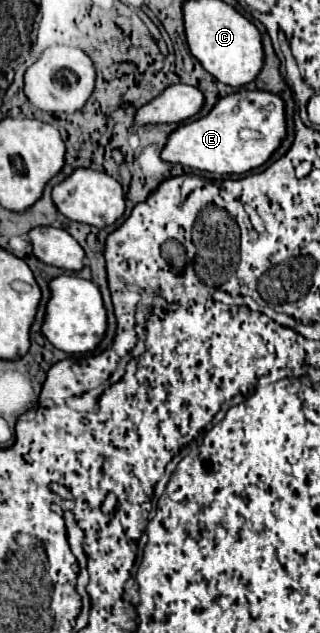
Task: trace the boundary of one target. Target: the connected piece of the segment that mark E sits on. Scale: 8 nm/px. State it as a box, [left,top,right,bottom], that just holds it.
[162,90,286,174]

